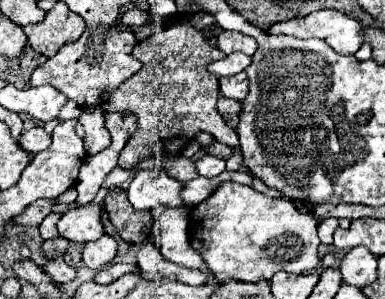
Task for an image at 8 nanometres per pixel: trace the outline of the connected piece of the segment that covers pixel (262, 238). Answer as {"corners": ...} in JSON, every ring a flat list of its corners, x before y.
{"corners":[[226,182,210,198,192,208,188,234,192,248,204,258,204,262,220,282,224,282,226,278,236,278,242,282,258,282,260,278,270,280,280,270,290,274,314,270,320,262,318,258,320,238,316,232,318,224,320,224,318,218,314,218,310,212,306,212,292,200,274,200,256,192,252,186]]}

